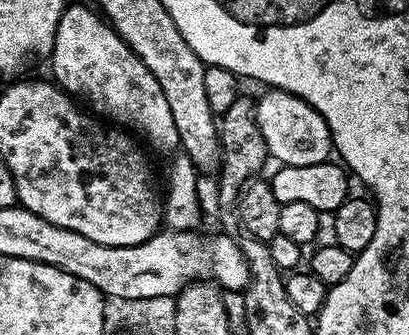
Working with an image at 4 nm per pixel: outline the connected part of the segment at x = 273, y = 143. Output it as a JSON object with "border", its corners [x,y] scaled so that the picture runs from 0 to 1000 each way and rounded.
{"border":[[[653,266],[623,310],[623,370],[655,439],[660,472],[694,499],[775,493],[802,484],[812,460],[809,391],[797,361],[736,290],[709,284],[704,272]]]}

